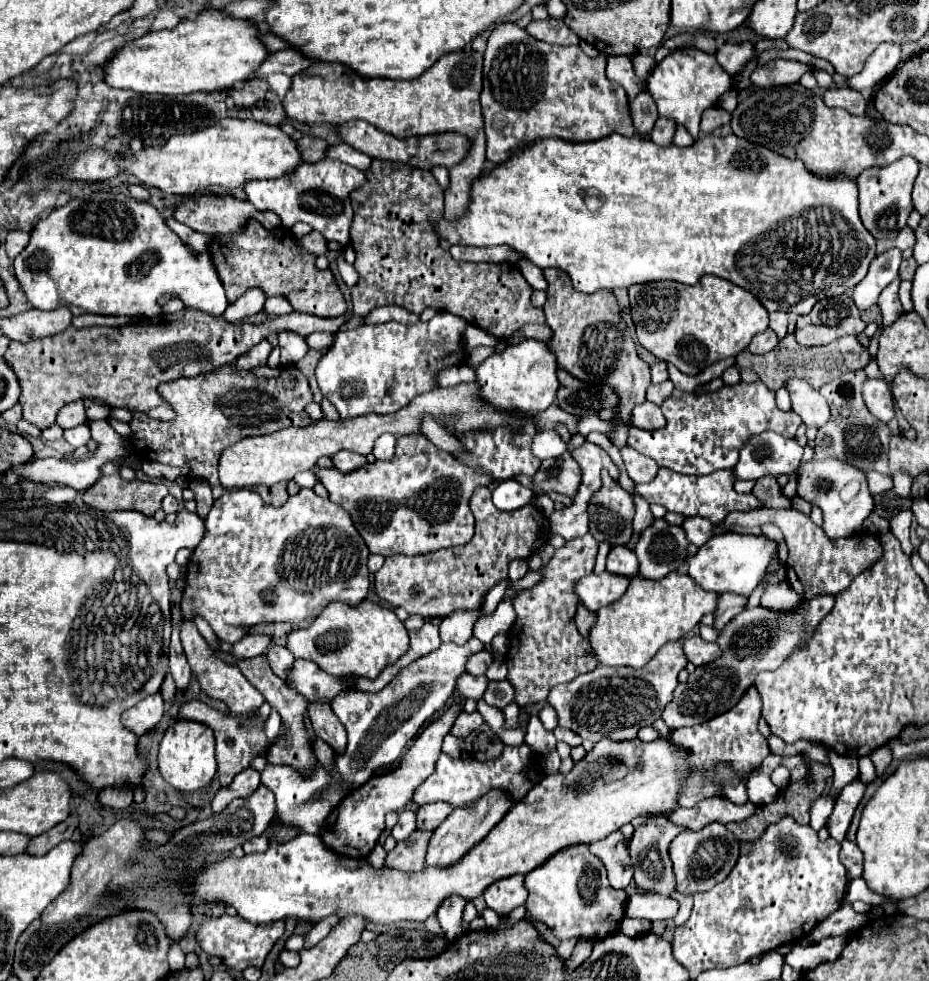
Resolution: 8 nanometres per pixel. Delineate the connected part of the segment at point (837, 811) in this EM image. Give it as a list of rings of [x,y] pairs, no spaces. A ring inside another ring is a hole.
[[[860,779],[848,783],[844,787],[844,791],[840,793],[840,797],[836,799],[836,805],[834,805],[834,811],[830,815],[830,821],[828,821],[828,831],[830,831],[830,837],[834,837],[838,843],[844,841],[846,837],[846,831],[850,827],[850,821],[852,821],[852,815],[864,795],[864,783]]]

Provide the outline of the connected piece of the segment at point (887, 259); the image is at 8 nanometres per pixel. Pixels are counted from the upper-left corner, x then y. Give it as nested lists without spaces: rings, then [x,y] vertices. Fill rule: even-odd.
[[[894,247],[894,249],[880,253],[870,263],[868,275],[854,287],[854,295],[852,295],[852,299],[860,311],[866,311],[872,305],[876,305],[880,291],[898,277],[900,261],[902,261],[902,253],[900,253],[900,249]]]

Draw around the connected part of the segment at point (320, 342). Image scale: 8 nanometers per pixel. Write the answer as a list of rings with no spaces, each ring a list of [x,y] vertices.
[[[312,333],[308,339],[310,349],[328,349],[334,343],[334,335],[330,333]]]

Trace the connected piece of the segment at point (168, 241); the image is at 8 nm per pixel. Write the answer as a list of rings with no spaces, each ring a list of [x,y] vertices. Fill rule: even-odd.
[[[92,191],[92,193],[86,193],[82,197],[74,197],[70,199],[64,207],[56,207],[50,211],[50,215],[46,219],[40,219],[34,227],[32,227],[32,233],[30,233],[30,243],[26,245],[26,249],[14,259],[14,275],[22,287],[22,291],[26,293],[28,301],[36,307],[36,309],[46,309],[46,311],[52,311],[56,307],[68,307],[72,311],[72,315],[84,315],[84,313],[96,313],[96,315],[134,315],[134,313],[144,313],[146,317],[156,317],[160,315],[160,305],[158,305],[158,299],[164,297],[164,295],[176,295],[184,301],[186,308],[198,309],[198,311],[204,311],[204,313],[210,313],[210,315],[222,315],[224,309],[226,309],[226,293],[224,293],[224,287],[216,275],[216,269],[214,269],[214,263],[210,259],[210,253],[200,253],[198,257],[194,253],[190,253],[180,237],[168,229],[168,225],[164,223],[162,215],[158,213],[156,207],[152,207],[150,203],[146,201],[134,201],[132,197],[126,197],[122,193],[114,193],[114,191]]]

